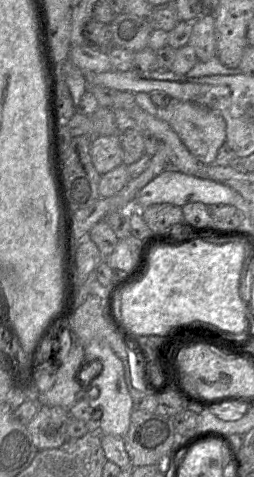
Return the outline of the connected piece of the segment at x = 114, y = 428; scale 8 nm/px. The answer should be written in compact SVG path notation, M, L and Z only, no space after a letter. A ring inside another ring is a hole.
M91 341L85 345L85 357L87 360L85 367L79 369L78 374L81 383L86 387L86 397L83 399L87 399L92 408L102 411L99 433L124 437L135 407L125 381L123 362L105 341ZM83 375L88 377L89 382L82 380Z

